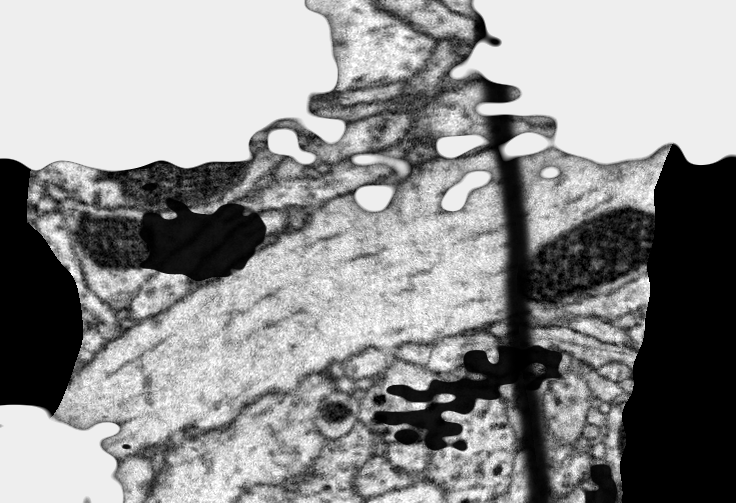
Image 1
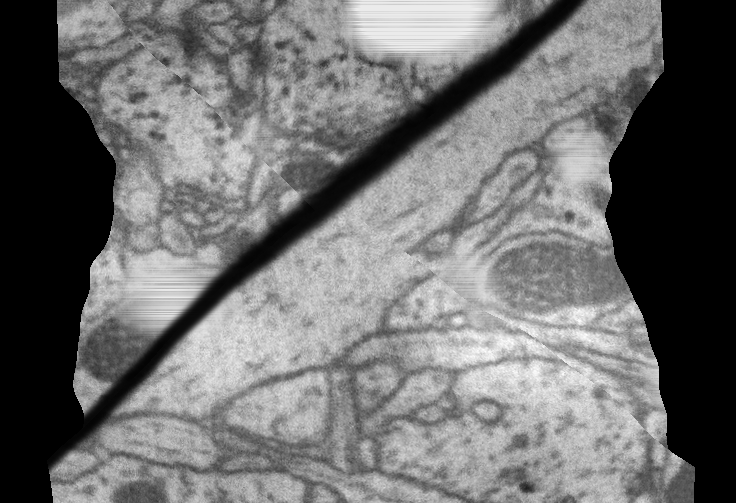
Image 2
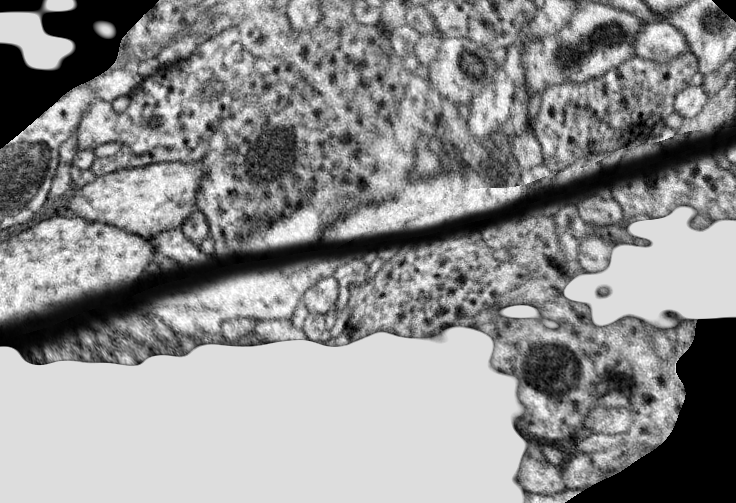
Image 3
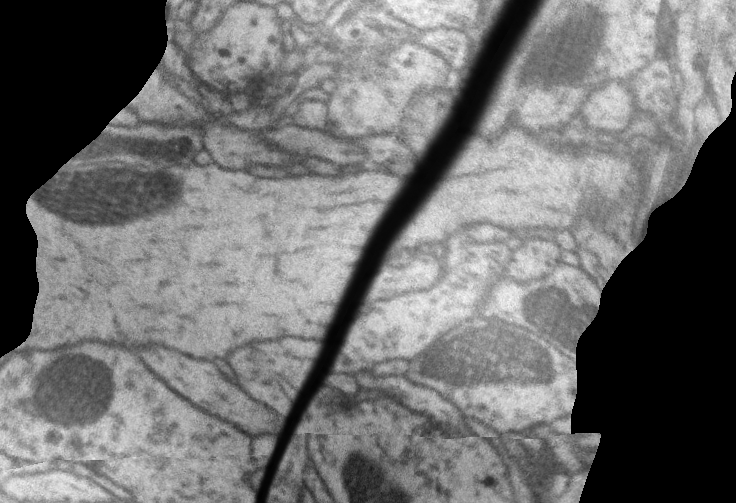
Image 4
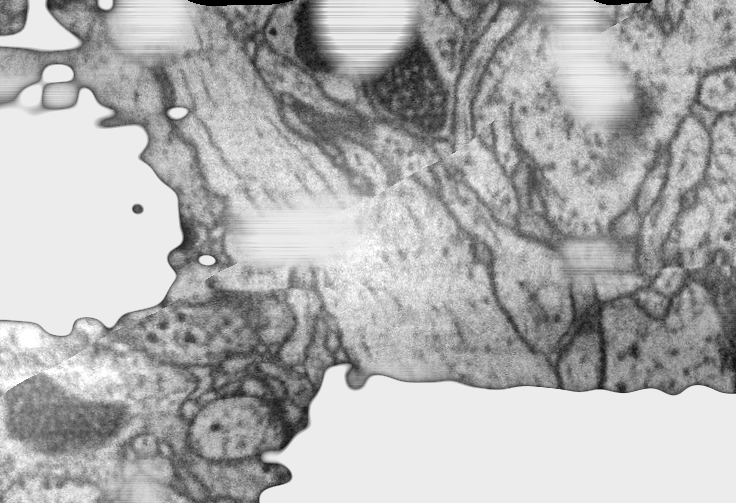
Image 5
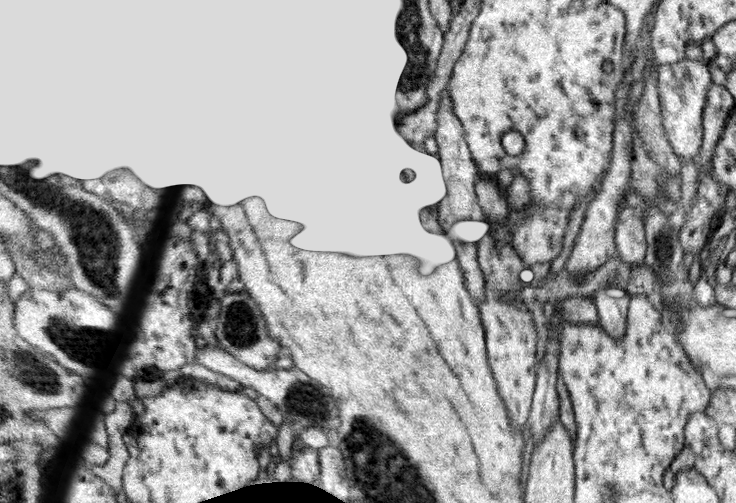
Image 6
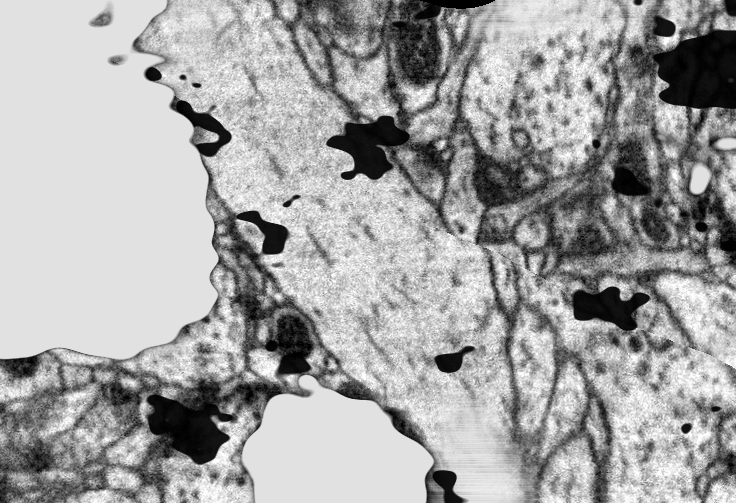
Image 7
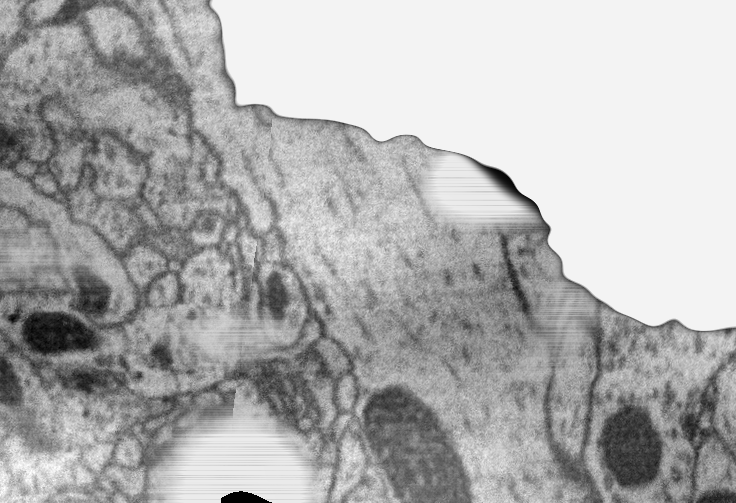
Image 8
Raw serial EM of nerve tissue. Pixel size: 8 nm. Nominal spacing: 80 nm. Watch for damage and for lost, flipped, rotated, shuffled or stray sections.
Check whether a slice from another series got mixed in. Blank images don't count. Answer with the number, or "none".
3

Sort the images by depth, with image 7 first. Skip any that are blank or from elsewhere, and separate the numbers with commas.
7, 6, 2, 8, 1, 5, 4

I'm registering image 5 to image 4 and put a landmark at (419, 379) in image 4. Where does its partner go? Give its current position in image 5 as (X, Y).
(448, 127)

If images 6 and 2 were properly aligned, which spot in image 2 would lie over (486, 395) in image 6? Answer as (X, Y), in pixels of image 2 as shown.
(236, 377)

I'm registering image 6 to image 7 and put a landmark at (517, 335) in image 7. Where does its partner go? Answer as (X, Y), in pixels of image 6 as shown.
(495, 345)

